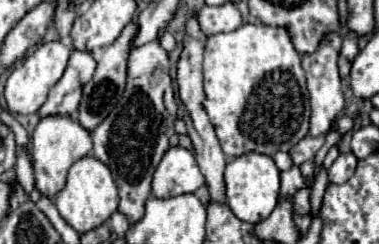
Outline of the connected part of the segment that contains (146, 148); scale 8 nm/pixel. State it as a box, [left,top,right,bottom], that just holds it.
[92,41,178,223]

